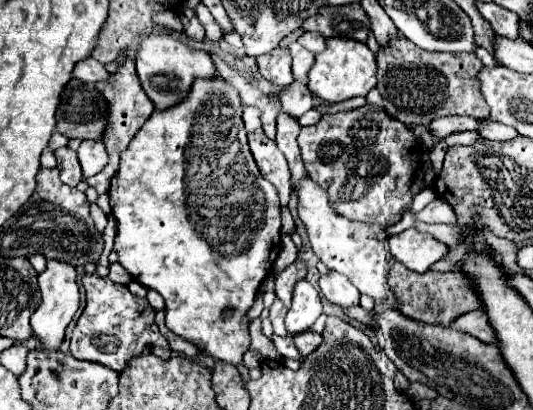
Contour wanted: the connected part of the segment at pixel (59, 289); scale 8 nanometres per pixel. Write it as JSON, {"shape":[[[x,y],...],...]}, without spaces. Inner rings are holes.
{"shape":[[[48,262],[46,270],[38,274],[38,286],[42,292],[42,304],[30,318],[32,334],[40,342],[42,350],[60,350],[64,342],[64,330],[74,318],[80,298],[78,298],[78,284],[76,284],[76,268],[66,266],[64,262]]]}

